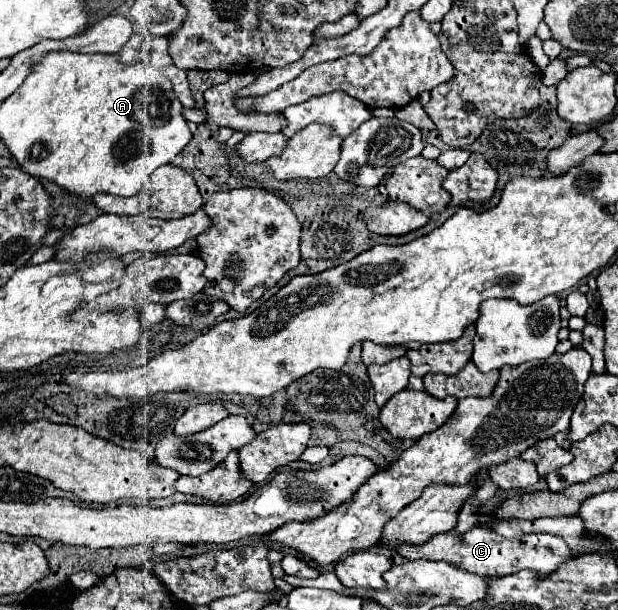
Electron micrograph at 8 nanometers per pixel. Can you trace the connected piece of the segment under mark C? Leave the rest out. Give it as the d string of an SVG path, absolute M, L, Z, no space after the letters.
M485 525L473 527L467 533L441 533L431 537L423 545L397 545L397 551L415 561L415 559L431 559L431 561L447 561L455 563L459 569L483 575L483 577L503 577L519 573L519 569L529 569L537 573L539 579L549 577L555 569L559 569L563 563L573 559L571 549L567 543L553 535L523 535L521 539L505 539L501 535L495 535Z

